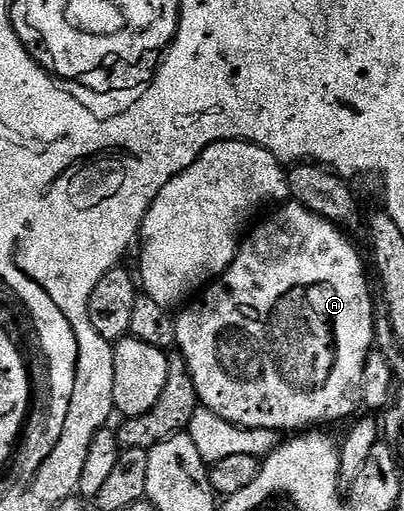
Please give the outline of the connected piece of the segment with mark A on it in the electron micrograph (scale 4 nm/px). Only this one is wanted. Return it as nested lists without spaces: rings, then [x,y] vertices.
[[[294,200],[280,205],[276,210],[279,211],[269,215],[259,227],[256,225],[240,241],[233,264],[229,264],[226,272],[210,283],[194,299],[195,306],[188,305],[178,311],[175,318],[175,327],[177,328],[175,346],[178,353],[182,354],[184,360],[187,361],[187,367],[193,376],[193,384],[197,388],[197,396],[202,409],[213,412],[217,416],[221,416],[221,420],[229,420],[229,424],[241,426],[245,430],[265,428],[276,432],[284,432],[283,430],[303,432],[308,428],[322,427],[319,426],[322,422],[335,422],[338,418],[347,417],[350,419],[356,413],[354,410],[360,409],[363,401],[361,380],[365,372],[367,358],[373,353],[375,346],[377,307],[375,307],[374,300],[371,299],[371,282],[366,278],[367,270],[363,267],[363,258],[359,255],[358,248],[347,239],[350,237],[340,227],[321,216],[317,216],[309,208],[299,205]]]

